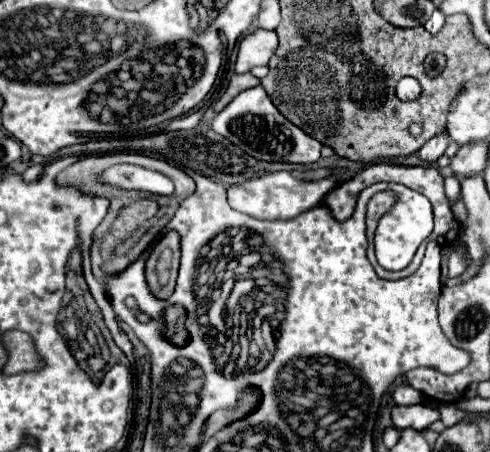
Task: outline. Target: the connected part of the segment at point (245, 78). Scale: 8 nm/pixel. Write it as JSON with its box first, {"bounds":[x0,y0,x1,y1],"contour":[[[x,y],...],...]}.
{"bounds":[213,74,259,112],"contour":[[[233,74],[233,78],[231,78],[231,82],[229,82],[229,86],[227,86],[227,90],[225,90],[225,94],[219,98],[219,102],[213,106],[213,110],[215,112],[221,112],[239,92],[243,92],[243,90],[247,90],[247,88],[253,88],[253,86],[257,86],[259,84],[259,78],[255,78],[253,74]]]}

